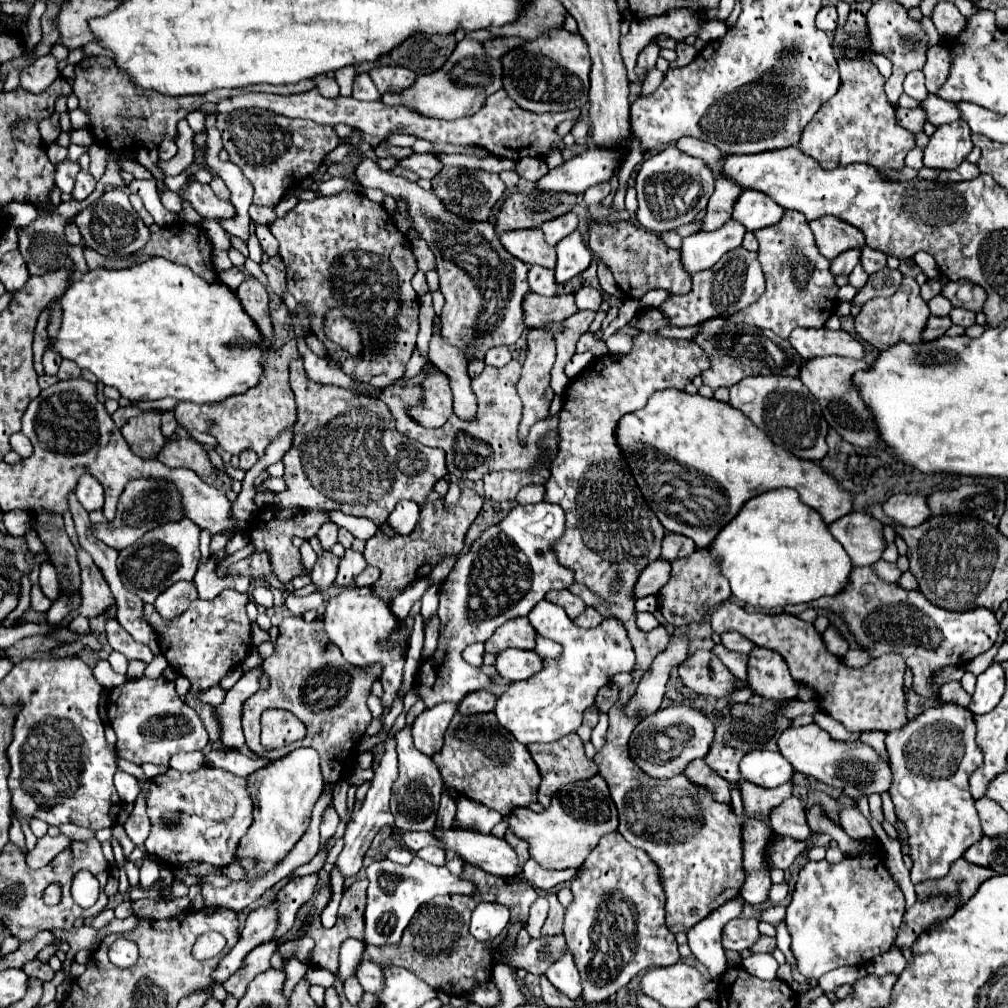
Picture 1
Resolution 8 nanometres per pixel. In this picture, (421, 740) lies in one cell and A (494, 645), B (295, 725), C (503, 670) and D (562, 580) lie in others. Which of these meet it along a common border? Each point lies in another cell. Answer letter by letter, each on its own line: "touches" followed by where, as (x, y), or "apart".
A: apart
B: apart
C: apart
D: touches (442, 702)

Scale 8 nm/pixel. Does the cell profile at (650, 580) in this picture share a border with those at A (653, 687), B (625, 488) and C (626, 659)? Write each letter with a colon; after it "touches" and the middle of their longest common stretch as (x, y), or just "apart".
A: apart
B: touches (640, 574)
C: apart

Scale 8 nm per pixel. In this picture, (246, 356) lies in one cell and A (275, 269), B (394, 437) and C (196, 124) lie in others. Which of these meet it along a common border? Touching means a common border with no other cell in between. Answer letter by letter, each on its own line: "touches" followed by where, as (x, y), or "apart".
A: apart
B: apart
C: apart

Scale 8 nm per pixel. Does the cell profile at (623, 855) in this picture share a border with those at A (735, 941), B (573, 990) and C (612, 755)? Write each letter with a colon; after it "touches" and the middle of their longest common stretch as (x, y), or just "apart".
A: apart
B: touches (578, 973)
C: touches (659, 877)

